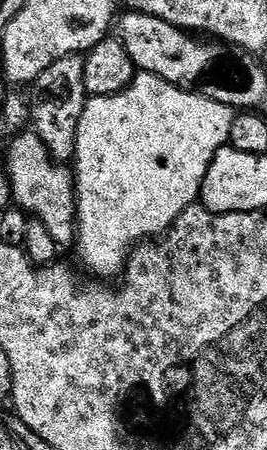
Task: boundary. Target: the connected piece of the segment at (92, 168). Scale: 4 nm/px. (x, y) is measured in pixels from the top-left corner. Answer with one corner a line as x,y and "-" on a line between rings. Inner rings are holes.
138,72
131,84
123,91
115,95
103,95
102,97
89,97
83,107
83,115
79,119
79,131
77,132
77,142
73,144
73,159
71,168
73,170
73,180
77,187
77,240
75,250
77,257
85,264
86,274
92,275
97,279
116,278
124,270
125,262
129,260
130,253
138,245
150,240
160,238
169,232
169,228
187,211
189,205
194,204
200,198
203,179
207,175
207,167
211,167
211,159
226,148
231,135
231,123
233,122
235,111
230,105
219,103
215,99
205,96
200,91
191,89
180,89
163,79
159,79
150,73
-
129,199
136,201
139,207
129,207

